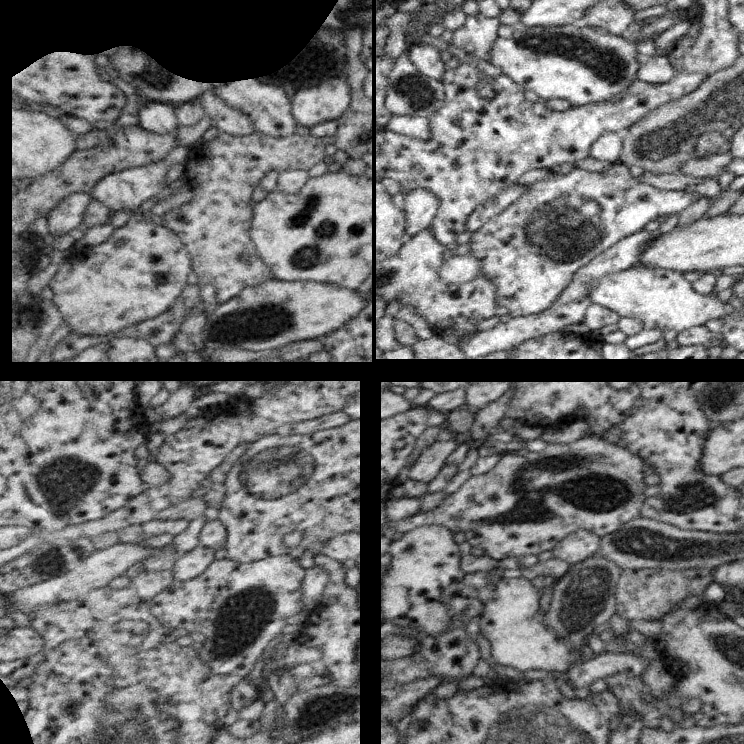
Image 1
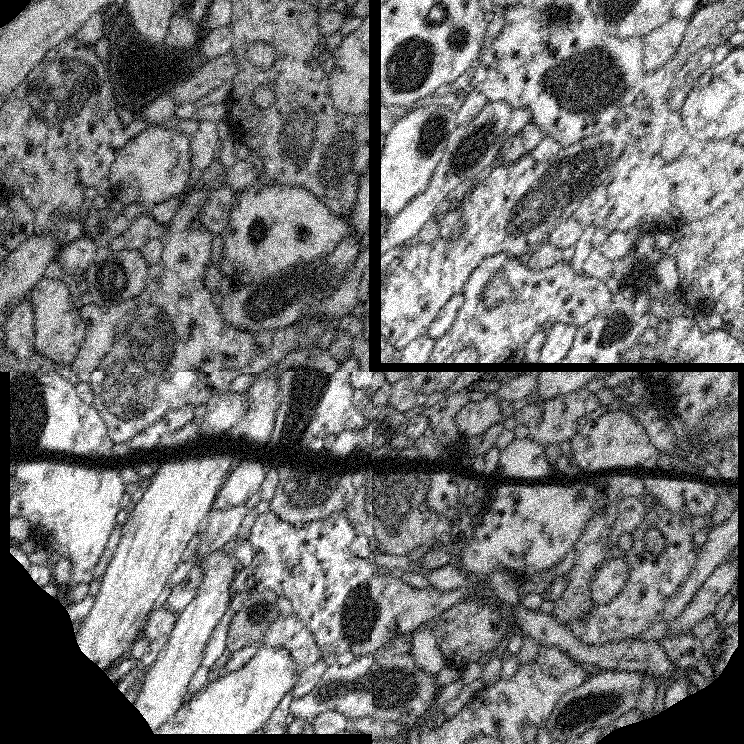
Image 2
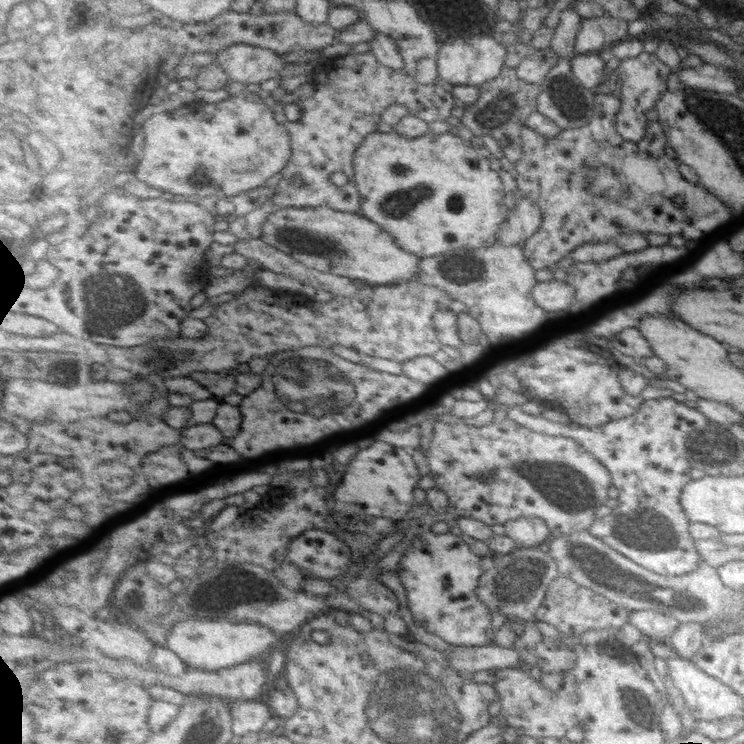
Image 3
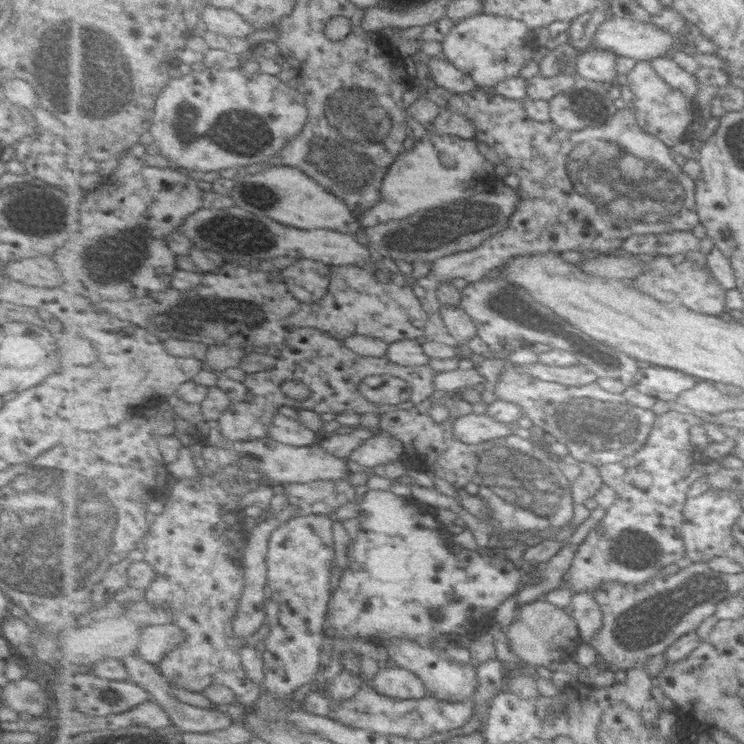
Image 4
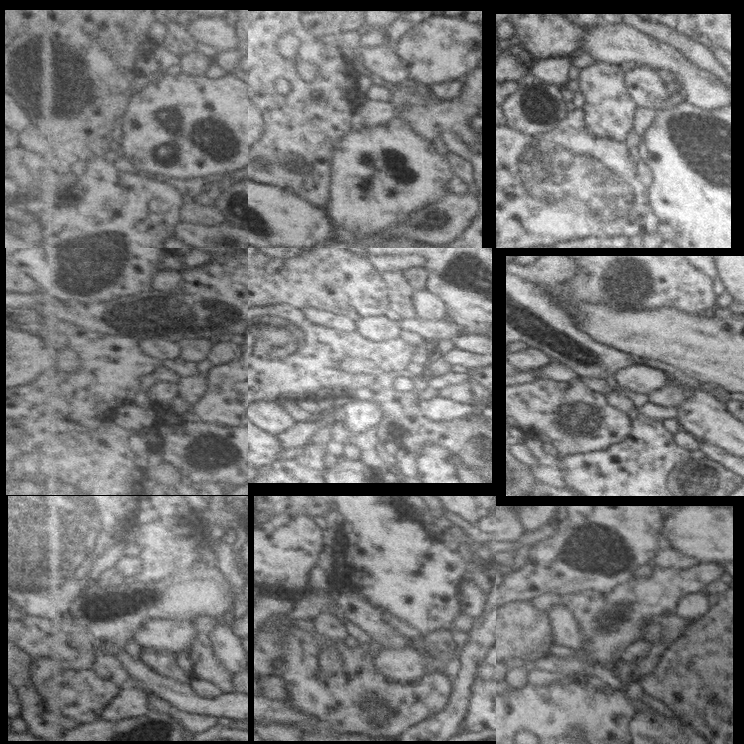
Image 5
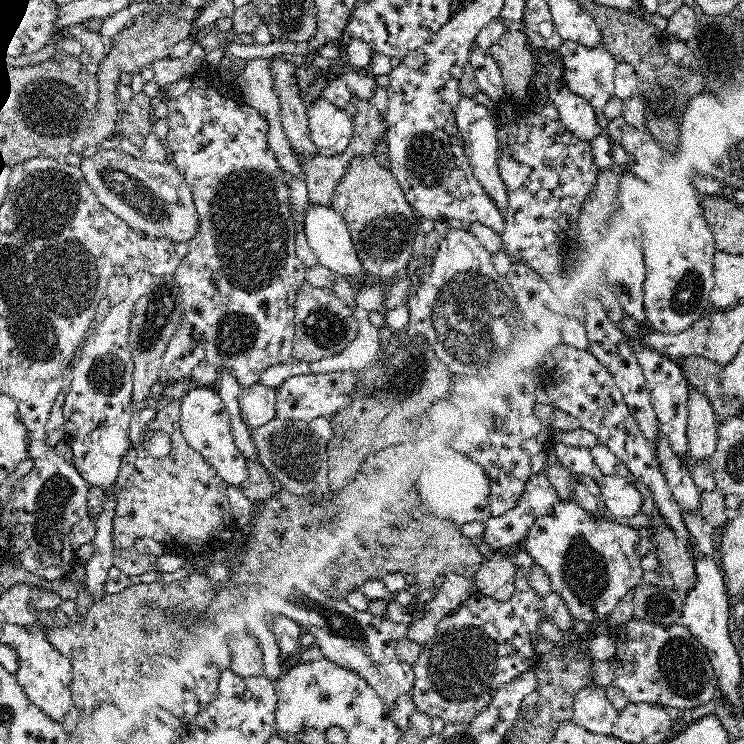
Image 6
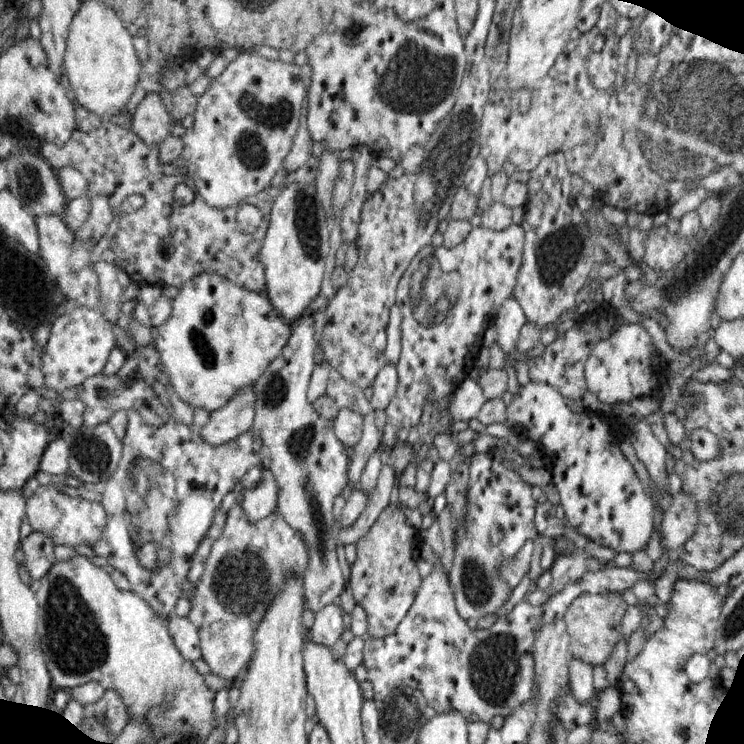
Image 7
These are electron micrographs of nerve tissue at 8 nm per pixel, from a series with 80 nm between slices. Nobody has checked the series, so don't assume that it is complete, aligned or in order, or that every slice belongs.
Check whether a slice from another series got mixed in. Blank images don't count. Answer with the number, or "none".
6

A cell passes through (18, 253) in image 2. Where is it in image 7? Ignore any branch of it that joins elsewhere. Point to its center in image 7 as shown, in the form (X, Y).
(18, 612)

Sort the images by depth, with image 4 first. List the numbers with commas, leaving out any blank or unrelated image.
4, 2, 5, 7, 3, 1

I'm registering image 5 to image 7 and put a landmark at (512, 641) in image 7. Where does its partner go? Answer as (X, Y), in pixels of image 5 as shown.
(564, 559)

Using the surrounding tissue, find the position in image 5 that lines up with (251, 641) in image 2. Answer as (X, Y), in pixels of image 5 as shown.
(723, 491)

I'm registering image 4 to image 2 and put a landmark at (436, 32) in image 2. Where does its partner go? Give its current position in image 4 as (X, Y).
(200, 124)

